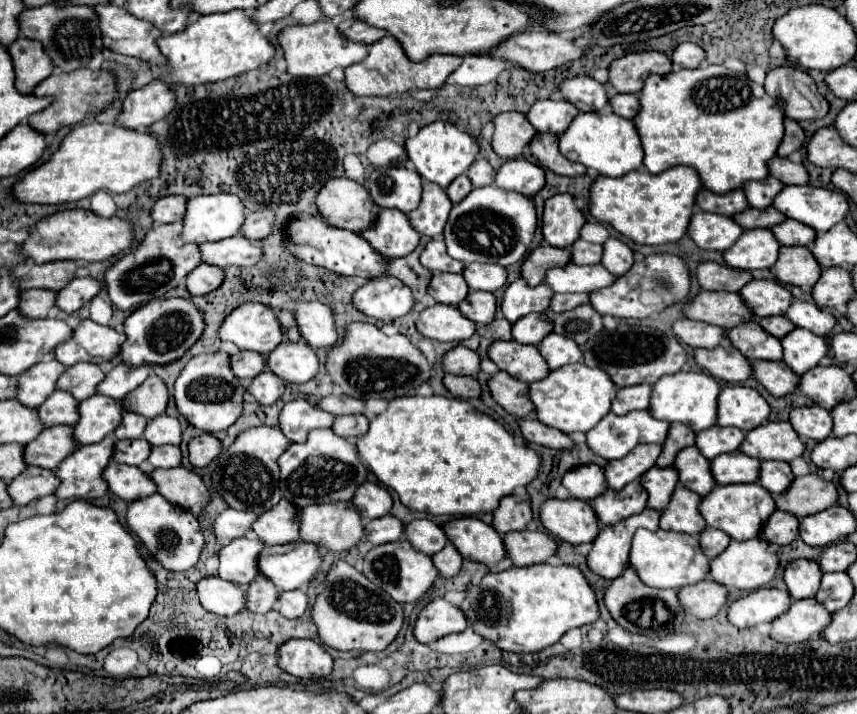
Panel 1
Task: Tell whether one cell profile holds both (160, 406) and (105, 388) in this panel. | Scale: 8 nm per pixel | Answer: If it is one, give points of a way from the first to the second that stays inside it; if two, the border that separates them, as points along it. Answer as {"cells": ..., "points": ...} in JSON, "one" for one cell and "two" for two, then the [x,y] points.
{"cells":"two","points":[[122,401],[126,394],[135,390],[148,378],[151,371]]}

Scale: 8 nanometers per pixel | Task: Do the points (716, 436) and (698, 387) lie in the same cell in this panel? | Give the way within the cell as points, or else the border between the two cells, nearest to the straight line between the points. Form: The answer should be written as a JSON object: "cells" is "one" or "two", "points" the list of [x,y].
{"cells":"two","points":[[696,433],[704,431],[706,430],[706,428],[711,428],[712,426],[717,425]]}

